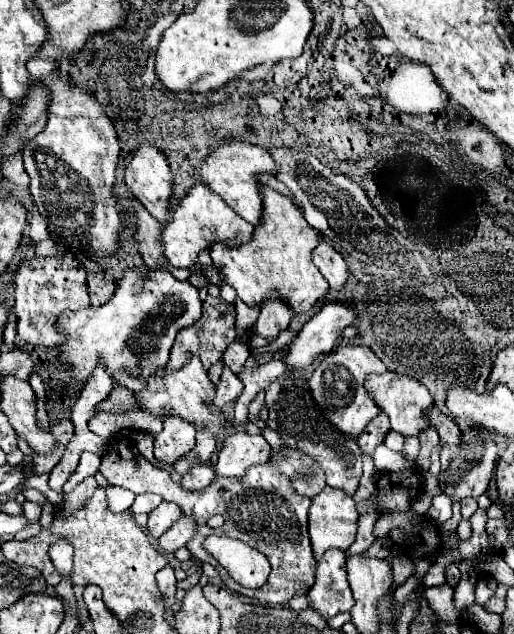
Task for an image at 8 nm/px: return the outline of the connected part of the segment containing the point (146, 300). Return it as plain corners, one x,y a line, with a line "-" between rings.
130,268
118,282
116,294
104,306
80,310
70,314
70,318
68,312
60,314
56,330
66,334
66,340
58,346
60,352
56,358
70,370
74,386
84,386
98,366
98,360
104,360
104,368
114,384
130,392
142,392
144,380
166,366
176,334
192,326
200,318
200,312
202,302
190,282
178,282
166,270
152,270
148,278
140,278
140,272

